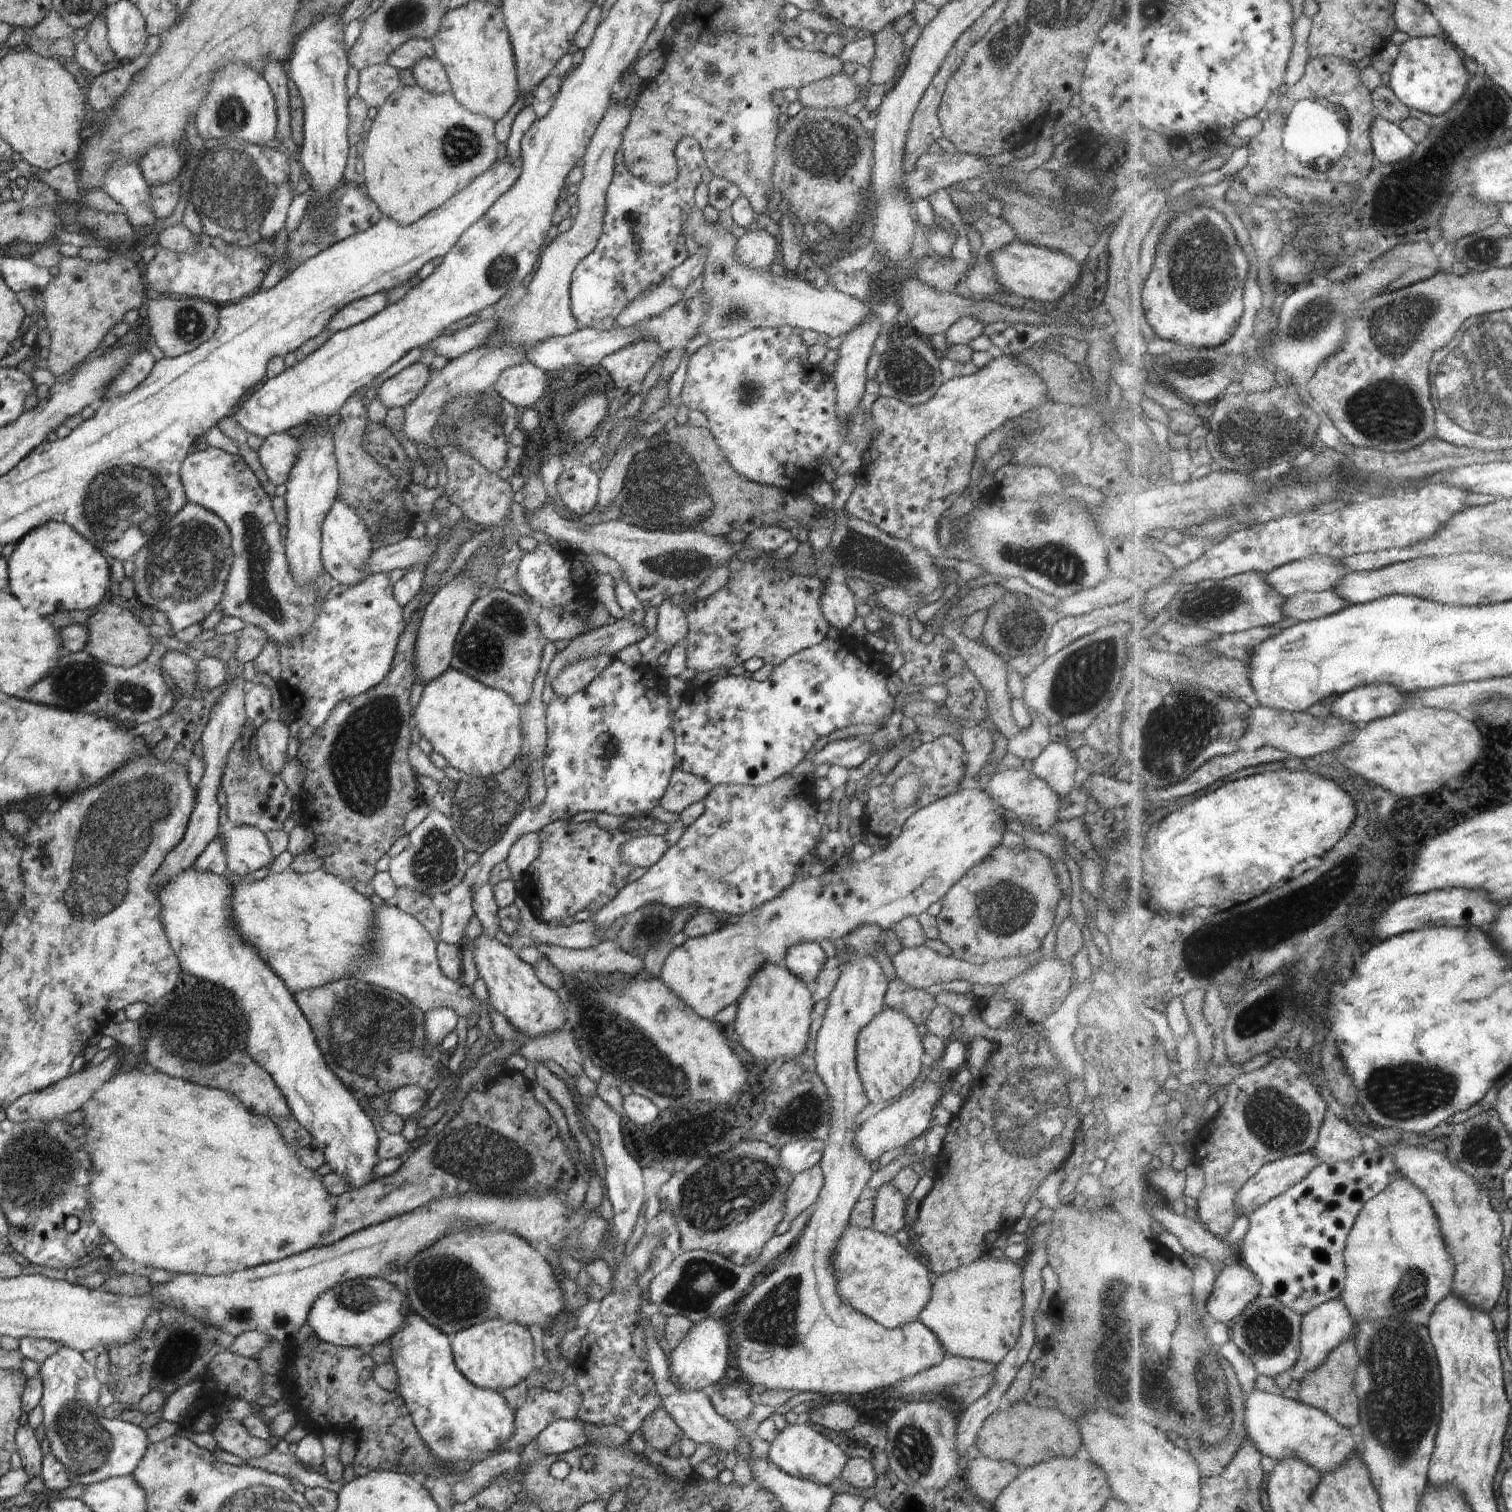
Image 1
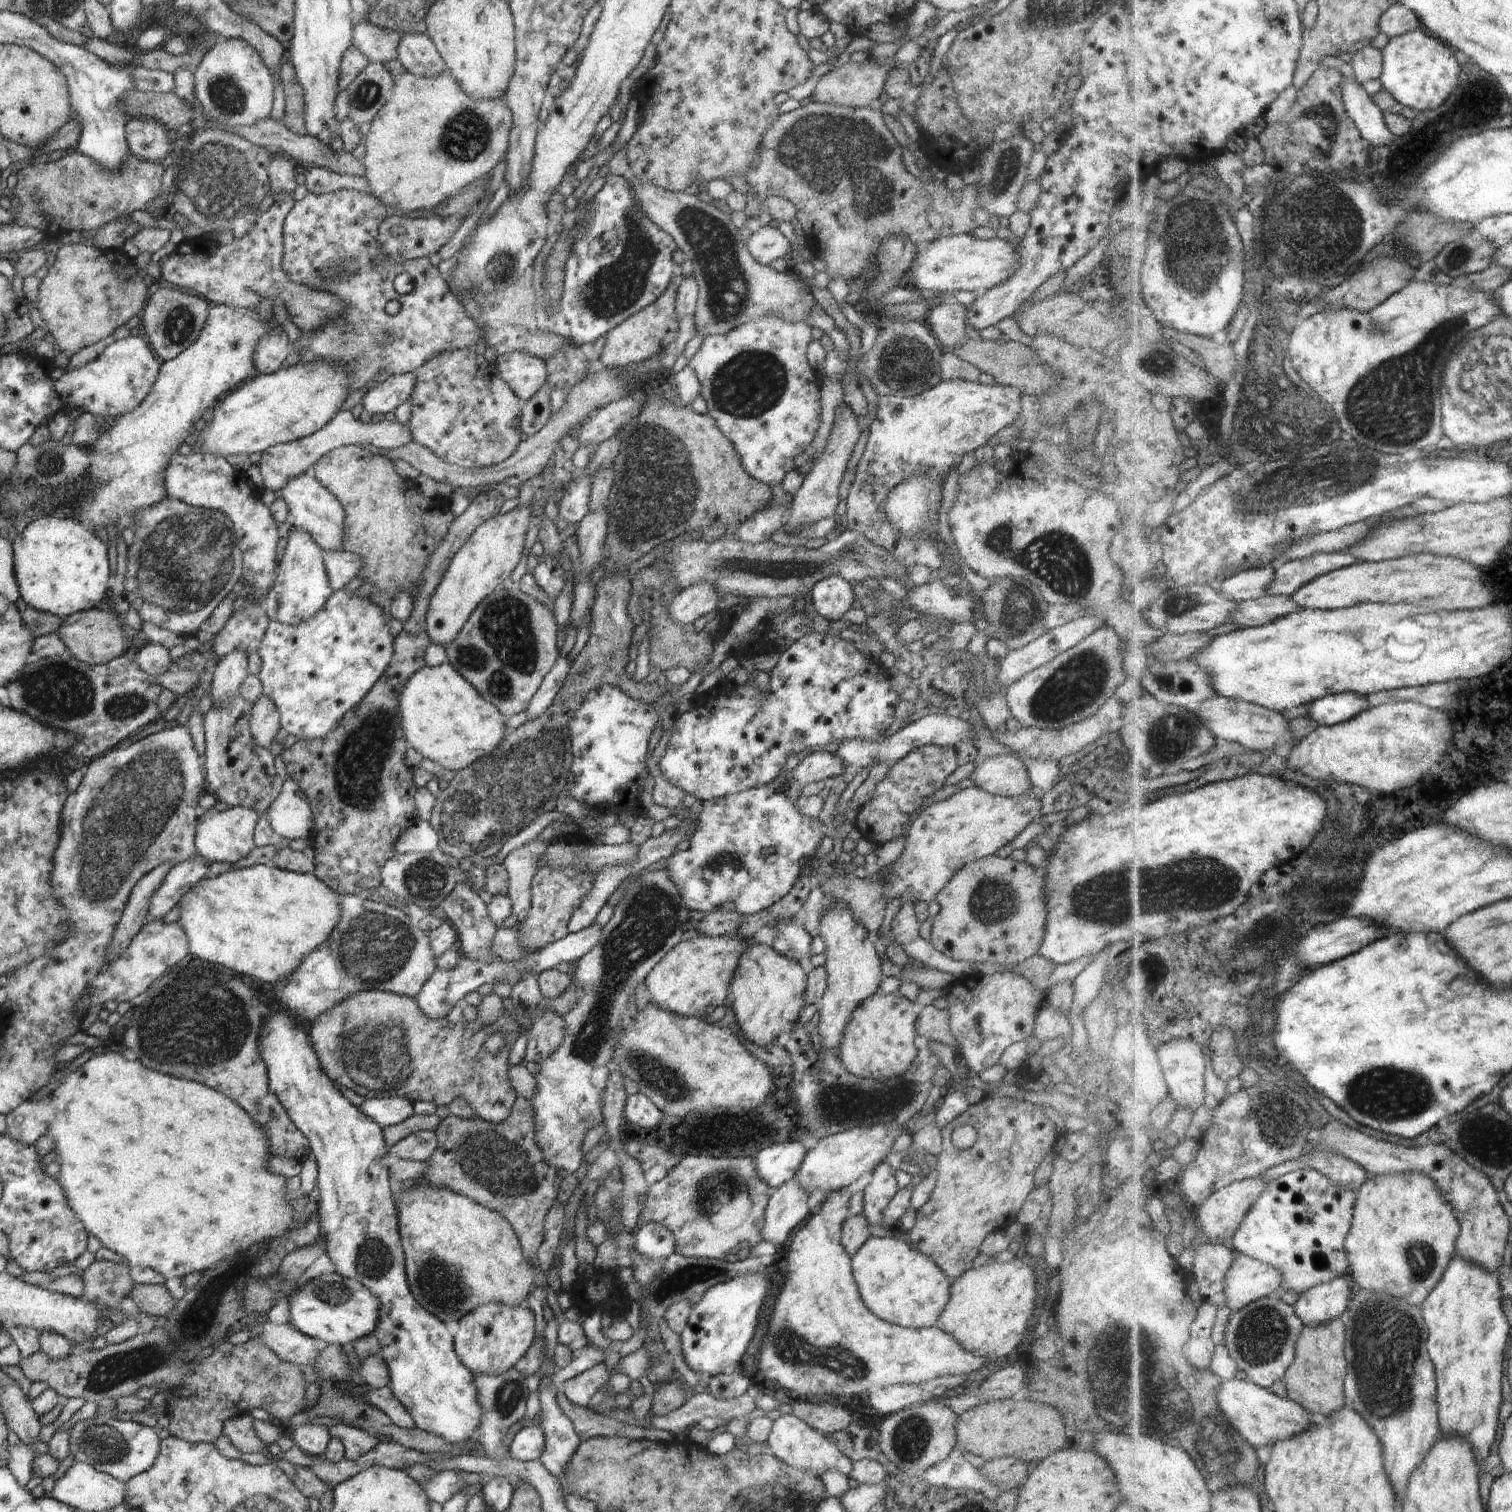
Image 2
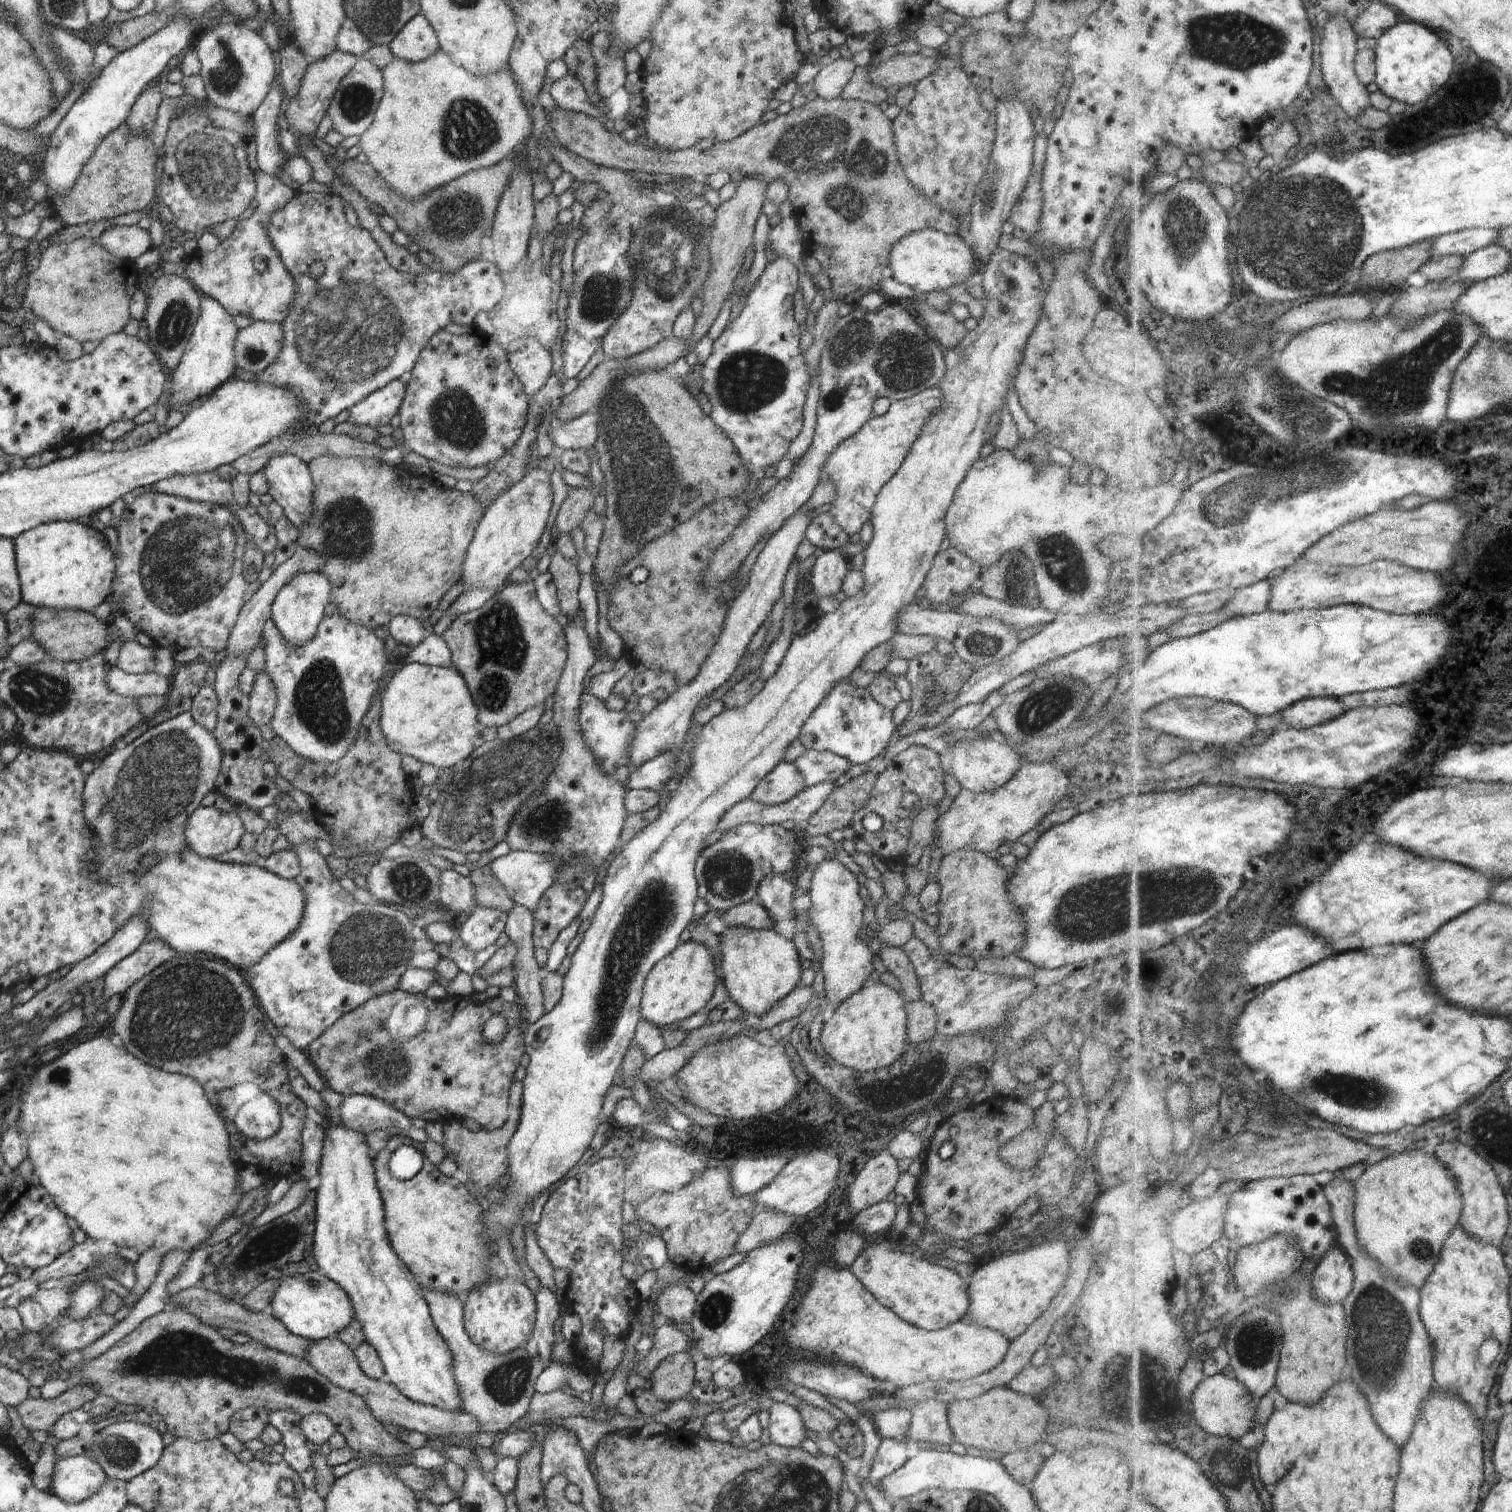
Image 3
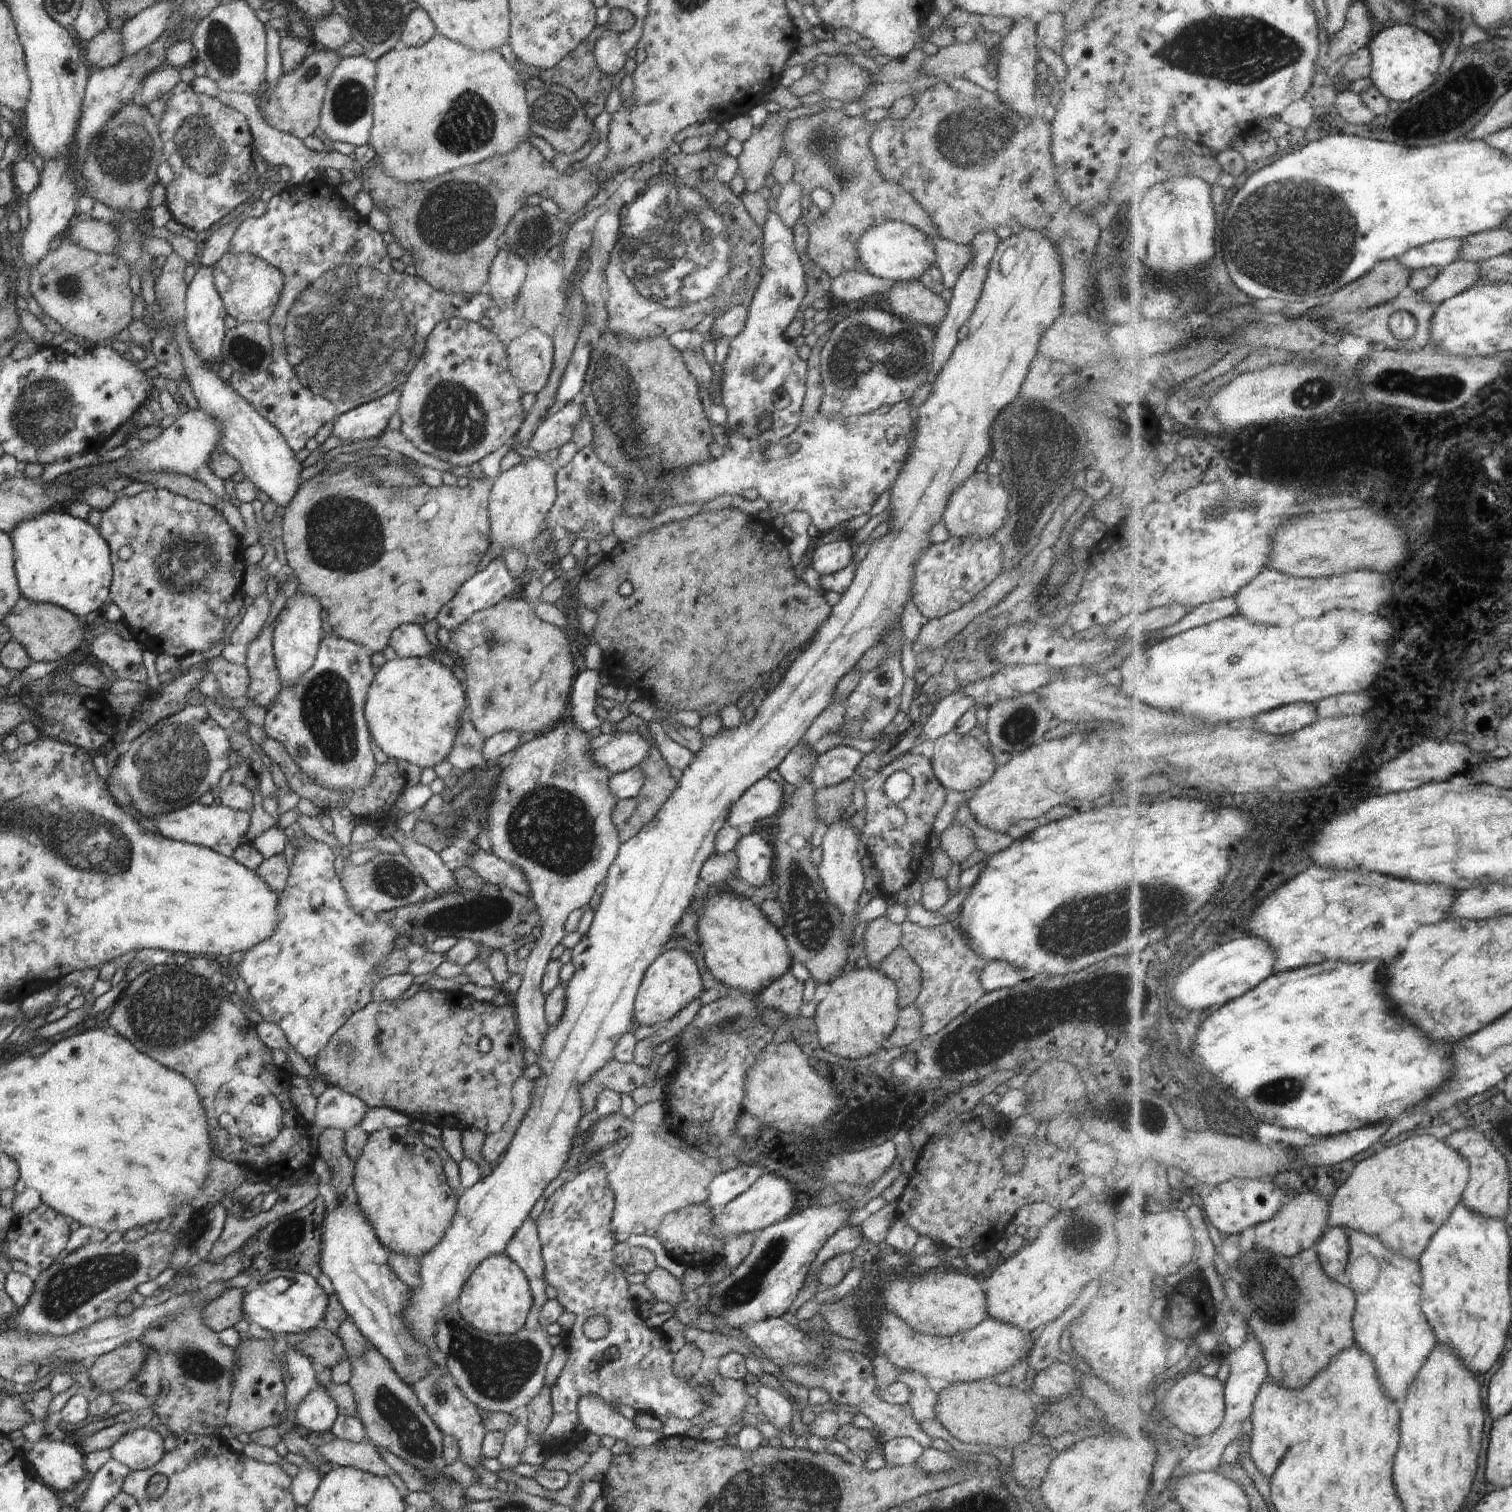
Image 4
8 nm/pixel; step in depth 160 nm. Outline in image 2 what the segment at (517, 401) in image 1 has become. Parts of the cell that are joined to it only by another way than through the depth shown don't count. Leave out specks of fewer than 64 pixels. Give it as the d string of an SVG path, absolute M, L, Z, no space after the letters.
M508 352L495 362L497 376L502 378L519 400L530 400L547 383L544 360L528 352Z

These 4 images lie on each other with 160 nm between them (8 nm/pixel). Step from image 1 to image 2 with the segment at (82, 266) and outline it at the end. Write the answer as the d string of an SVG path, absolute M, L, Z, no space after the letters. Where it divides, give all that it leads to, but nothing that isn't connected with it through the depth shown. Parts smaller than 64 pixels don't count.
M86 244L62 245L56 253L56 262L44 280L41 280L38 289L38 301L32 305L42 318L42 325L51 334L60 353L66 357L73 355L92 344L100 342L107 336L112 336L115 330L127 324L138 315L144 306L148 286L141 282L140 276L134 276L134 272L128 272L130 262L128 255L120 249L98 249Z

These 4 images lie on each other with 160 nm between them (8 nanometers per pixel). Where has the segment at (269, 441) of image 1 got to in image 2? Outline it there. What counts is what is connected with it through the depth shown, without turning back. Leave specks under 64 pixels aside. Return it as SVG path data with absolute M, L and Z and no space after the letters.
M352 402L319 432L300 440L272 446L262 453L262 460L258 465L264 487L273 491L281 490L282 486L286 484L286 480L292 480L292 478L296 478L296 476L304 474L304 472L311 471L320 458L345 445L367 446L371 450L383 452L412 441L408 423L400 424L400 421L394 419L390 422L384 420L382 422L363 424L352 415L351 404Z

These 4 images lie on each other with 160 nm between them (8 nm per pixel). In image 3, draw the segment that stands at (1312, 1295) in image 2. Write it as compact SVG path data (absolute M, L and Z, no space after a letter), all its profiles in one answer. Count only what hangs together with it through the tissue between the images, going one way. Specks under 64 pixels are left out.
M1341 1246L1328 1252L1313 1278L1314 1294L1324 1302L1345 1302L1355 1288L1354 1265Z

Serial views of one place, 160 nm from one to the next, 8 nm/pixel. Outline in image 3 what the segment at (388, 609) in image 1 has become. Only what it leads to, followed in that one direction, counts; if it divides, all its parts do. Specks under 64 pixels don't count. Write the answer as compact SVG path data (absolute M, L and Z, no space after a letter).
M336 611L320 622L316 636L308 640L308 644L304 644L302 648L290 648L280 636L272 619L268 618L262 634L266 662L264 670L272 678L277 699L274 716L270 720L269 734L284 740L298 756L308 758L316 764L334 764L344 758L352 748L354 740L358 738L360 724L370 708L376 687L388 664L389 656L386 655L384 646L385 642L370 628L344 620L344 616Z

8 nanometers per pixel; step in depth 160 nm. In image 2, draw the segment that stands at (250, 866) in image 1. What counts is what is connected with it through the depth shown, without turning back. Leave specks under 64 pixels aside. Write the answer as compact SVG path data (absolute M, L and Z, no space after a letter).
M231 806L224 812L216 810L200 810L196 818L194 844L200 857L210 863L228 862L234 864L245 857L255 848L254 828L258 824L261 814L245 806Z

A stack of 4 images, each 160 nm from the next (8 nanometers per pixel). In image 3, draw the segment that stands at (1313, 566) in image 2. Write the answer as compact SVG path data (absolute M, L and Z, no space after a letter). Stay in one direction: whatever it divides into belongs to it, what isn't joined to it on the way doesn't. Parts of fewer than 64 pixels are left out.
M1265 579L1253 586L1239 590L1237 596L1224 609L1231 609L1239 615L1266 613L1271 609L1274 586L1272 579Z

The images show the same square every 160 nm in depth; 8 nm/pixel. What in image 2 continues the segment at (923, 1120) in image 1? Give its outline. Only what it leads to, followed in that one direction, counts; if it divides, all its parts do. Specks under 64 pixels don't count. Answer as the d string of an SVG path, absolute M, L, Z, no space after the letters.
M891 1123L874 1124L867 1128L856 1128L840 1134L824 1136L815 1148L808 1150L808 1154L804 1156L804 1161L796 1172L795 1179L800 1182L800 1188L804 1188L808 1196L818 1191L825 1199L830 1192L846 1188L856 1182L860 1176L872 1175L876 1164L880 1164L887 1158L894 1140L900 1136L901 1131L904 1131L903 1128L890 1128L890 1126Z

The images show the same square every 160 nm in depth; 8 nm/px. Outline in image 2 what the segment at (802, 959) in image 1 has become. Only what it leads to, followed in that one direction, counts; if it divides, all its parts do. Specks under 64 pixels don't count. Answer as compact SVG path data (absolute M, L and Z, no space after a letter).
M800 916L793 920L780 920L773 927L774 940L771 948L798 963L802 958L811 958L813 938L802 927Z

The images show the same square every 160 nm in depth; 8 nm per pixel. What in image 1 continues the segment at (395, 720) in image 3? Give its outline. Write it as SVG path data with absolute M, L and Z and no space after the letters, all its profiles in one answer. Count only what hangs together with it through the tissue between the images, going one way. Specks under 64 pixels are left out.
M451 667L424 684L412 716L425 743L448 764L467 777L500 774L521 755L520 710L506 694L488 688Z

